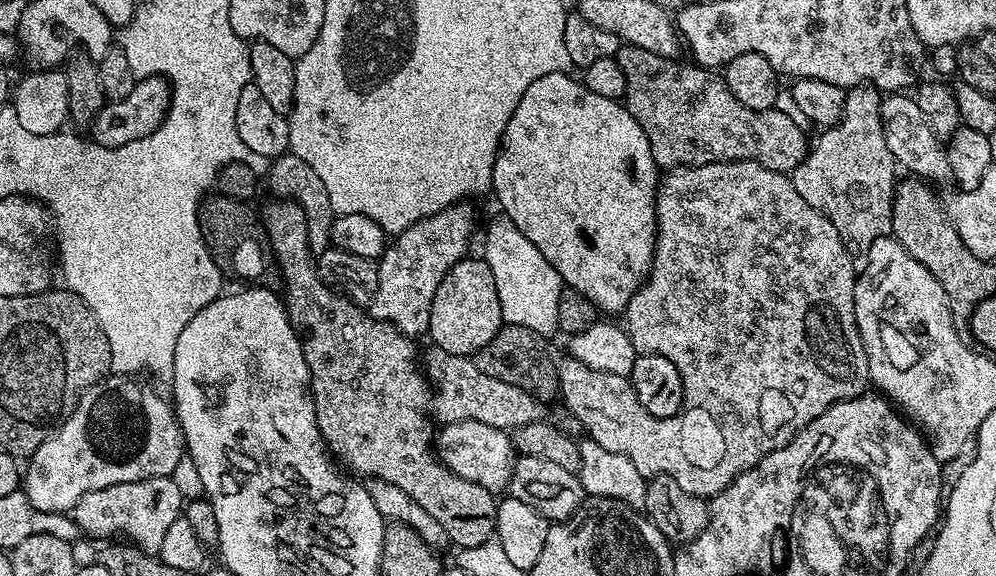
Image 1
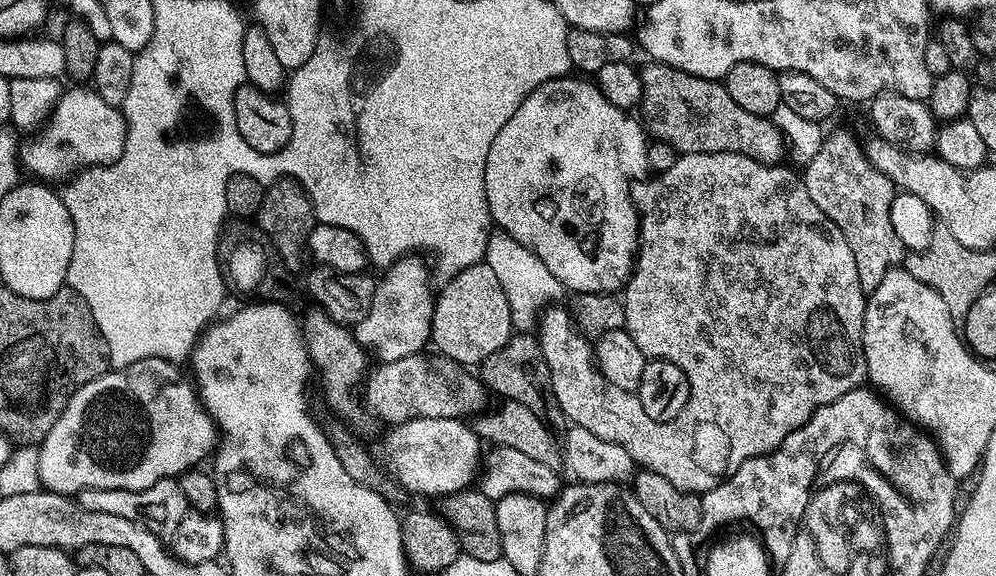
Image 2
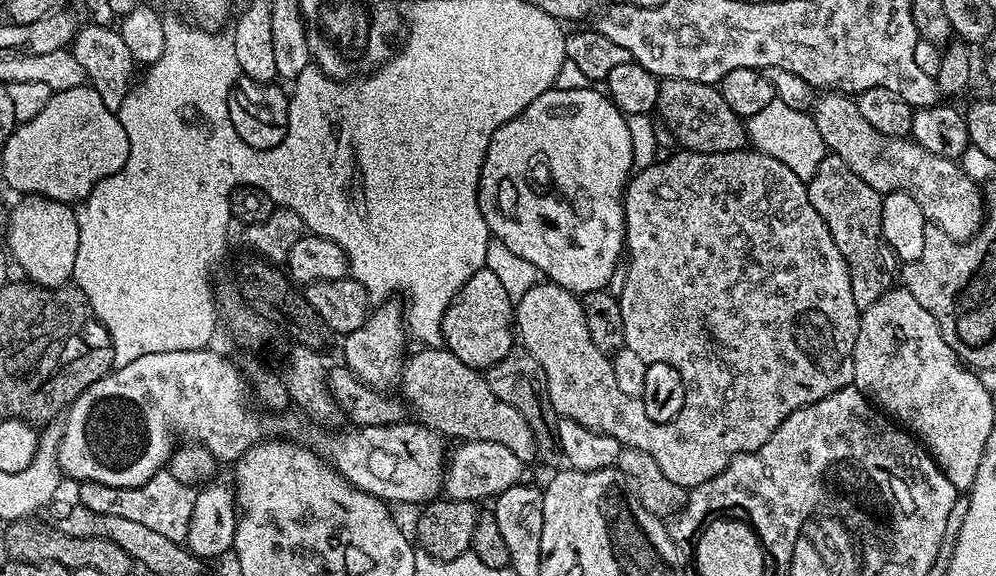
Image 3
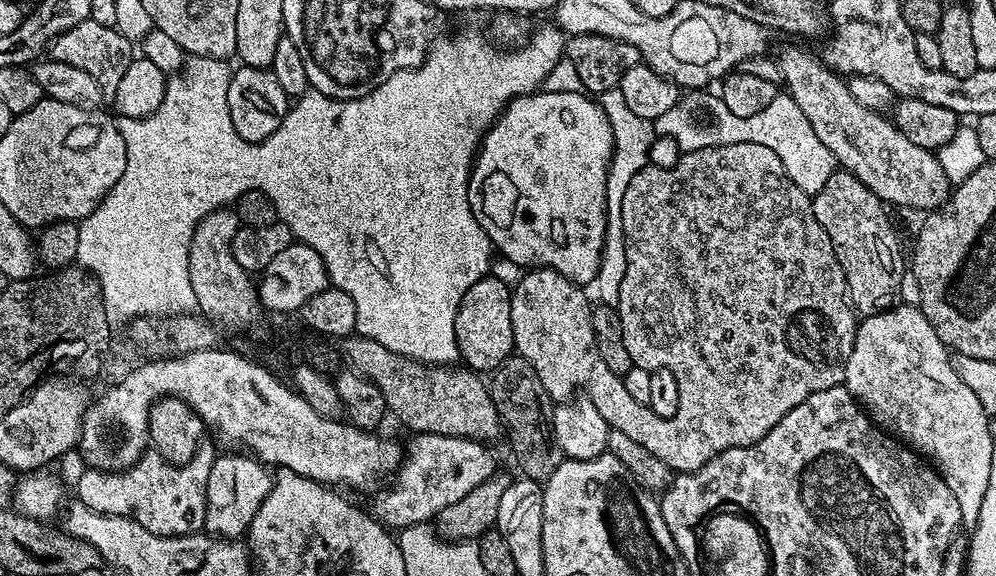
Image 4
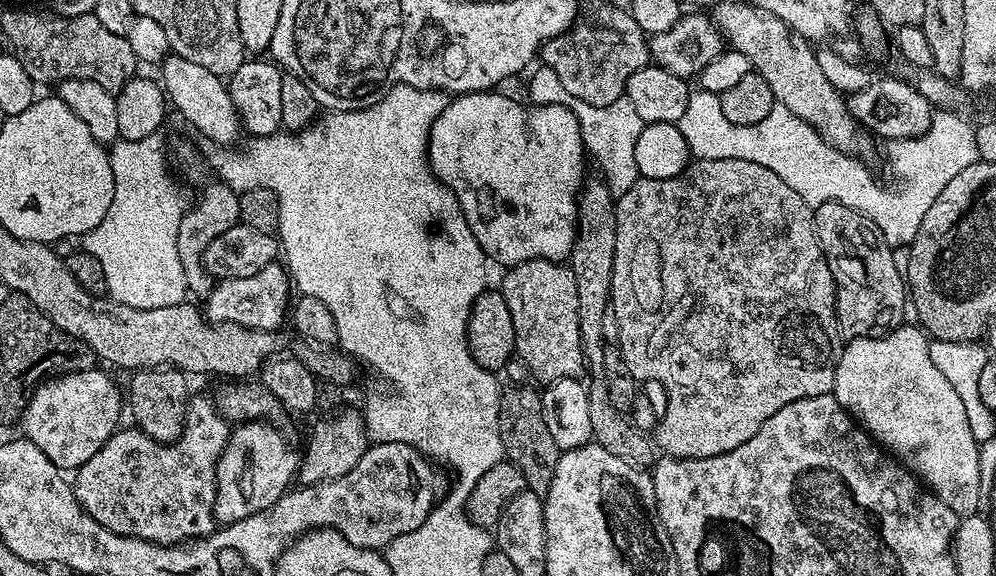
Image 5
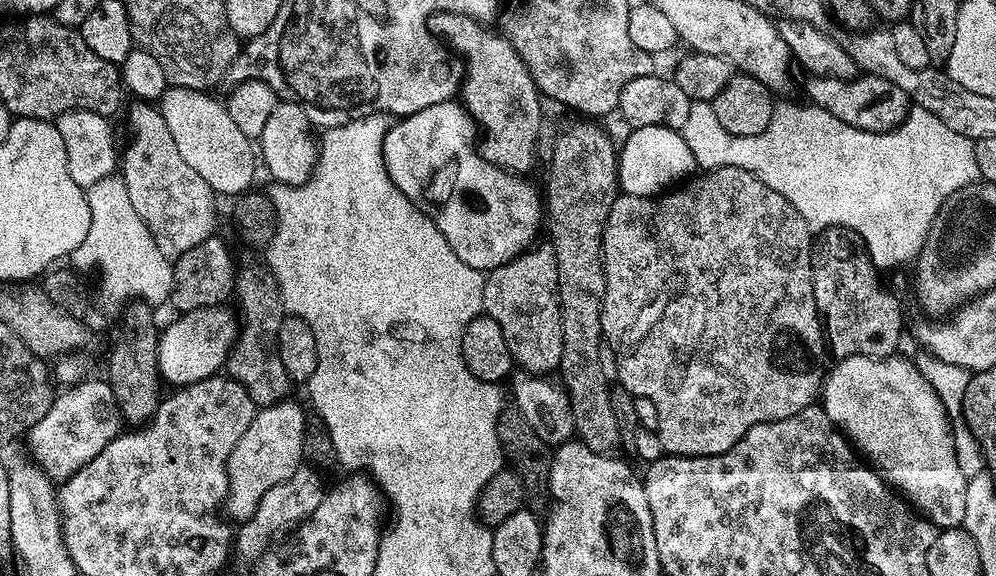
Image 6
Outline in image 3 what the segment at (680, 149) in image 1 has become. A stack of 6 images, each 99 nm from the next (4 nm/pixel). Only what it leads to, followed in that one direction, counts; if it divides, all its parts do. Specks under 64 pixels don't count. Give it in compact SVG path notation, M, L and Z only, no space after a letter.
M660 80L660 97L656 103L658 116L676 135L680 146L687 151L716 153L741 151L747 145L747 129L715 85L693 80Z

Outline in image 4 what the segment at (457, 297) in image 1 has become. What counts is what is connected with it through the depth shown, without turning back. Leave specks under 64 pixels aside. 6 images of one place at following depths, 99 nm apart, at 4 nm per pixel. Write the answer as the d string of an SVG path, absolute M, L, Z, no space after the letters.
M483 276L462 298L454 322L454 334L458 342L460 360L477 374L491 374L496 367L514 352L514 330L510 322L512 288L503 284L497 276Z

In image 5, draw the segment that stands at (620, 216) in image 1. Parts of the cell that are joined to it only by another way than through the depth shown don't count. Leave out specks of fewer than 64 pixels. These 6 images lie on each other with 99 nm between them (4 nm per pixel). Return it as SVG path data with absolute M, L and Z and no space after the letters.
M498 91L466 92L445 103L428 135L428 166L454 194L489 261L497 260L503 266L531 260L567 261L576 241L576 206L586 179L586 149L579 123L562 104L519 104Z

